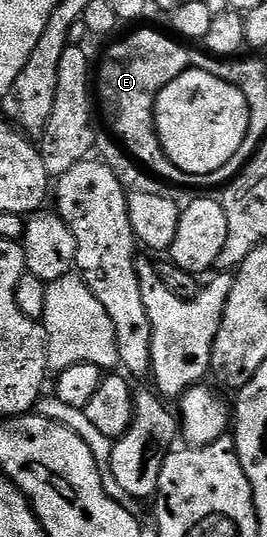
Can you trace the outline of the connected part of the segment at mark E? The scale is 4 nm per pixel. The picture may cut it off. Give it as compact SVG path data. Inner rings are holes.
M141 29L130 37L122 39L105 53L101 61L101 70L96 70L95 81L101 84L99 113L105 116L108 132L125 147L125 152L144 167L150 174L156 175L174 185L187 187L187 175L167 159L159 143L157 127L153 124L153 108L157 105L157 96L179 75L189 69L216 70L218 58L208 52L196 53L196 48L186 47L180 40L174 39L168 32L156 33L153 29Z

